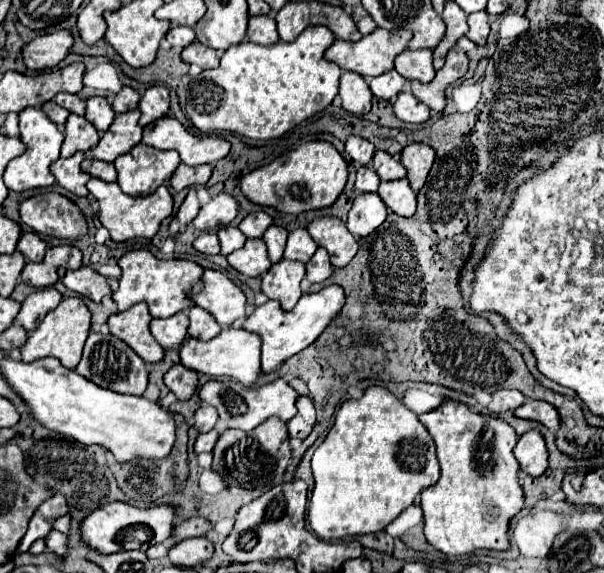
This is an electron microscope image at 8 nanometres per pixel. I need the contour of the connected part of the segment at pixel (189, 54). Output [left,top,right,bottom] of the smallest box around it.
[181,41,219,69]

